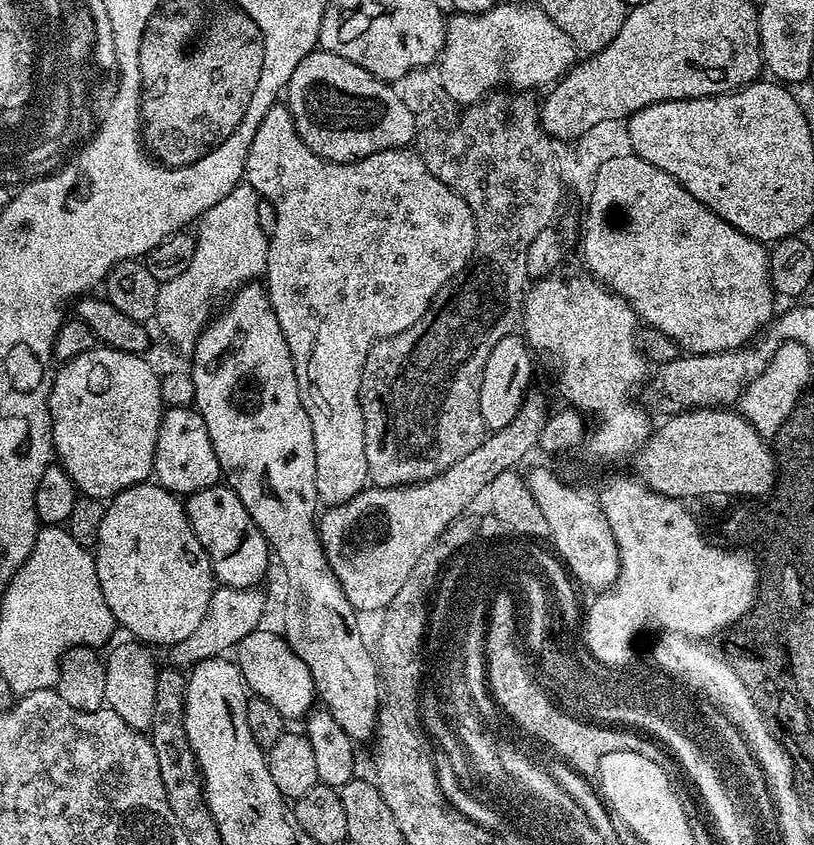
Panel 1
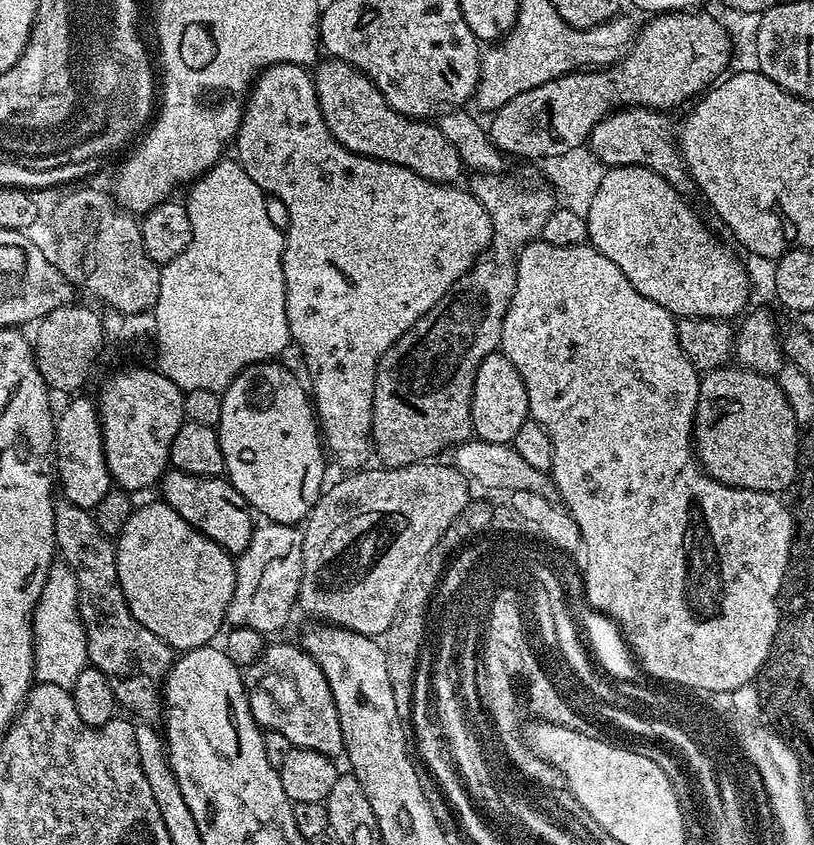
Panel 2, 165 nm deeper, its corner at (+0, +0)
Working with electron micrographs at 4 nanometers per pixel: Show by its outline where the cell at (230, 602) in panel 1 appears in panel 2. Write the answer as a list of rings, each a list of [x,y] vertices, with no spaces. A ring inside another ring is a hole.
[[[260,522],[253,527],[250,546],[236,560],[236,585],[226,617],[229,625],[269,634],[291,618],[300,595],[303,541],[303,531],[295,524]]]

